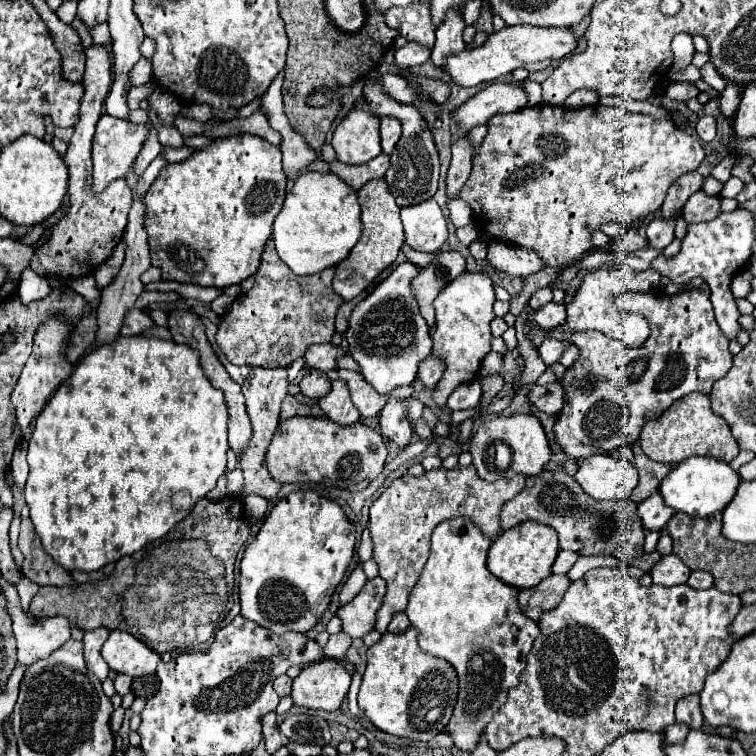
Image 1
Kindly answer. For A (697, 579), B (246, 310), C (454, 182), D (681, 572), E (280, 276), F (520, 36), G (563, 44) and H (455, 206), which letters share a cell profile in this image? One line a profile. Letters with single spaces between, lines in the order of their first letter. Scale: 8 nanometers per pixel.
A
B E
C
D
F G
H

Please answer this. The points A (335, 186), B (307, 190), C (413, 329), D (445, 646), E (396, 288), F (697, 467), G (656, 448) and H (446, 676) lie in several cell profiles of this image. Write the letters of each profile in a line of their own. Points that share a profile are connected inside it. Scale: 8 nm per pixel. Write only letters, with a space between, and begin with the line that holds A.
A B
C E
D
F
G
H

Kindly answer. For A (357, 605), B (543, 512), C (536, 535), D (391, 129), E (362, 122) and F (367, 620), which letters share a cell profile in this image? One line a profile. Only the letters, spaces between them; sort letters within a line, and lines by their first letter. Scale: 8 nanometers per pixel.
A F
B
C
D
E

